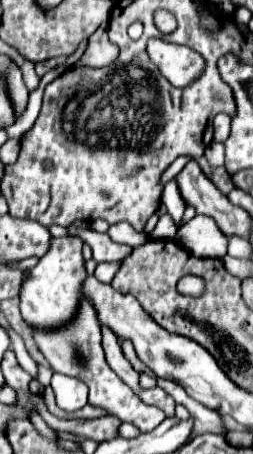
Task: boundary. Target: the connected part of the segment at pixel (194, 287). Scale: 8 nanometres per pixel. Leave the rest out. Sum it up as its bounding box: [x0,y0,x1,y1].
[178,275,204,295]

